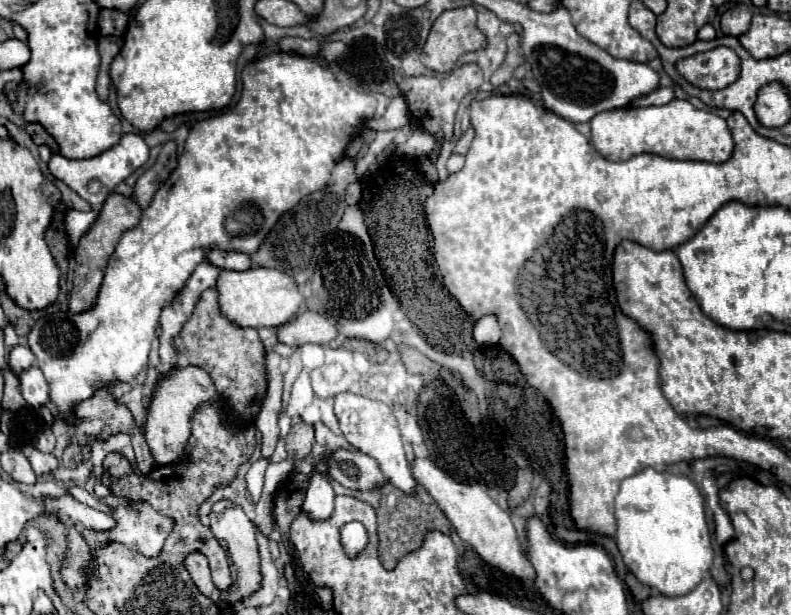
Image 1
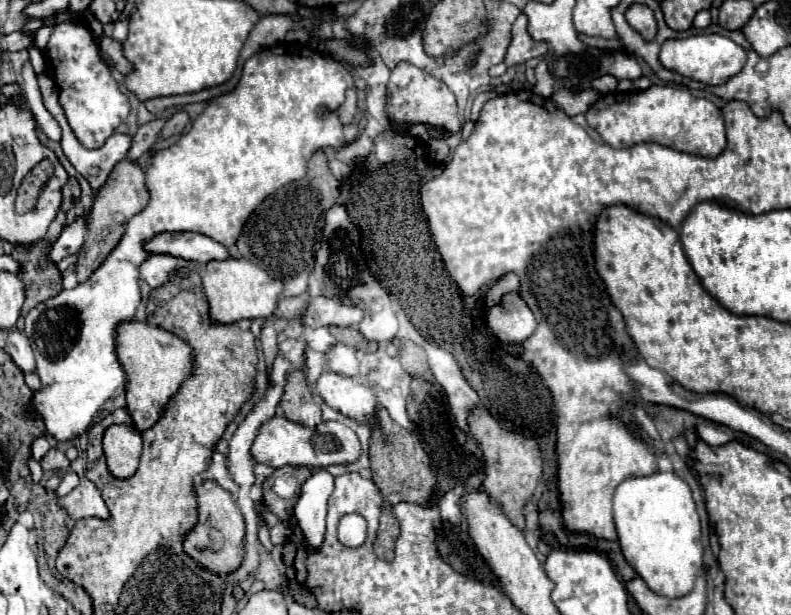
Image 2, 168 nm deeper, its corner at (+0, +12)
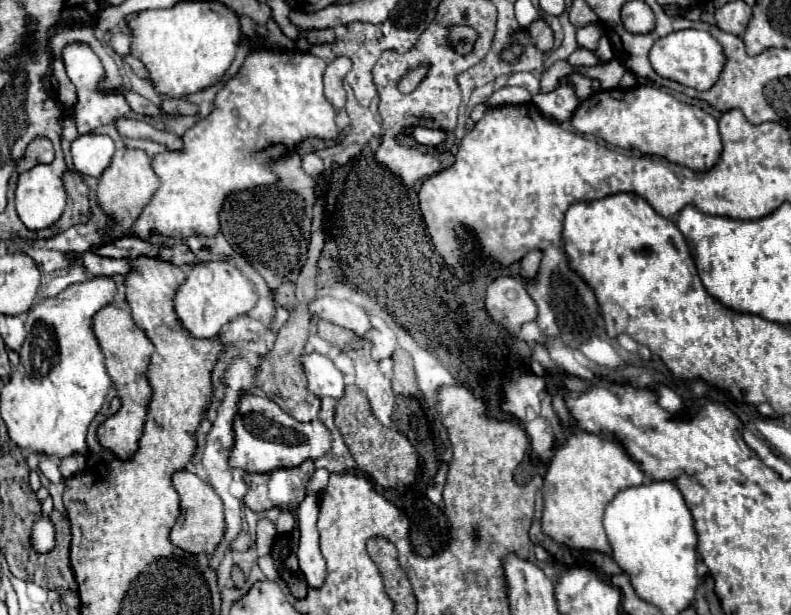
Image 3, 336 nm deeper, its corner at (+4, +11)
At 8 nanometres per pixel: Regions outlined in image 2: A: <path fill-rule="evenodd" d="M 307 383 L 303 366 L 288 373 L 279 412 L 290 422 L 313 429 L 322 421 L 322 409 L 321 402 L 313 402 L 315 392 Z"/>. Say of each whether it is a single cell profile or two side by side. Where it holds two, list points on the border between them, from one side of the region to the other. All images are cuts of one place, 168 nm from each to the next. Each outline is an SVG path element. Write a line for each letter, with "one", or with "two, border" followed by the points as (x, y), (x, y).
A: one

